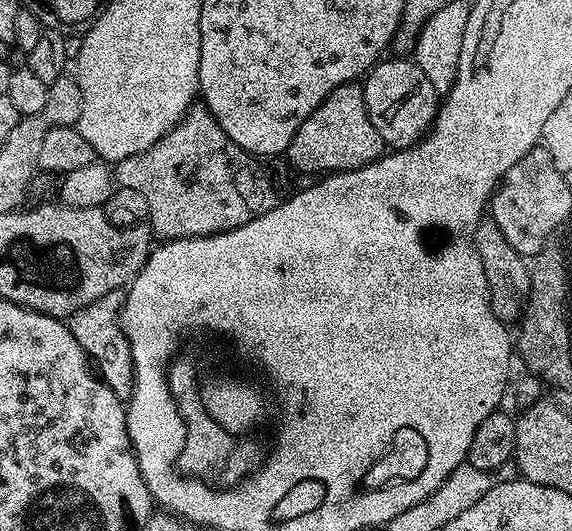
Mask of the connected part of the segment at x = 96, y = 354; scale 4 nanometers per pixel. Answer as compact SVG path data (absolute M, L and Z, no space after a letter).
M114 289L109 291L109 295L101 295L101 299L89 303L89 307L81 307L81 311L77 311L69 319L73 339L81 343L81 347L93 362L98 376L121 399L130 398L135 382L133 355L121 324L121 314L126 298L126 292L123 289Z

